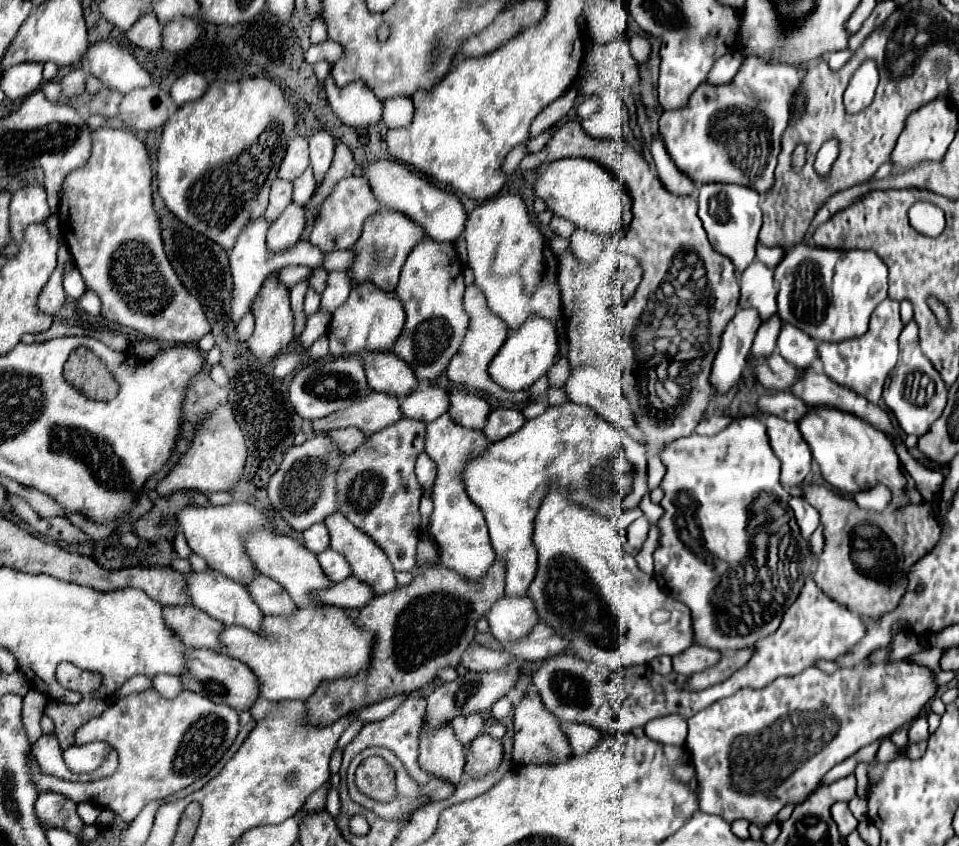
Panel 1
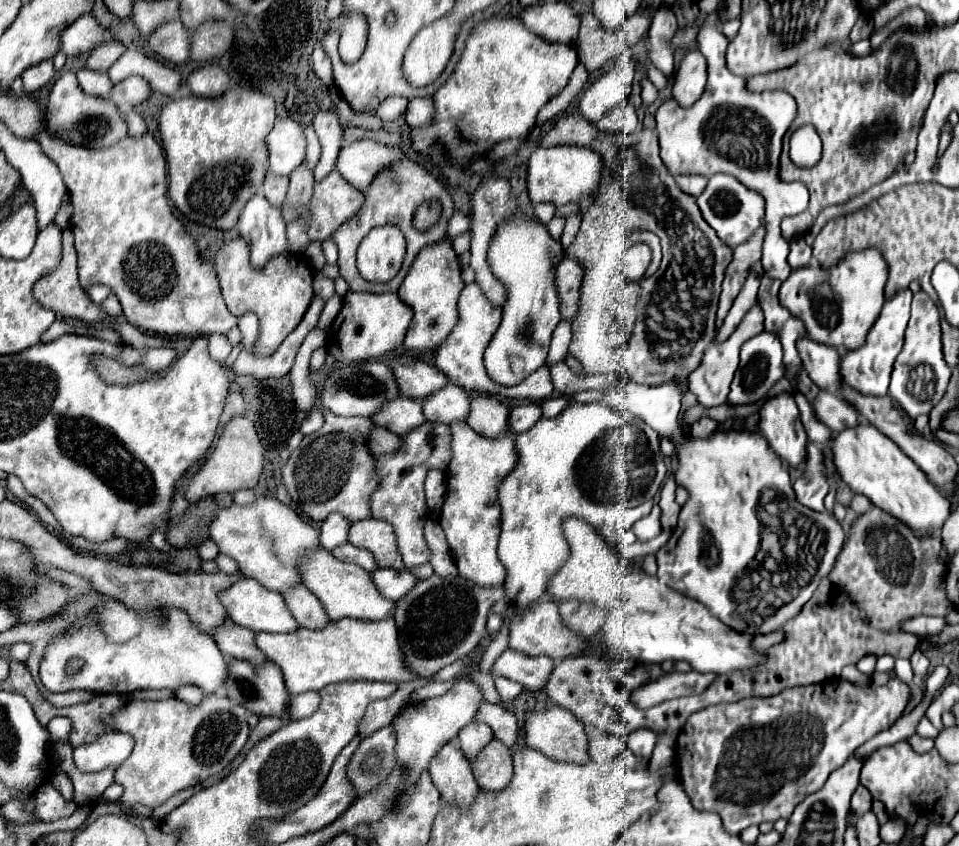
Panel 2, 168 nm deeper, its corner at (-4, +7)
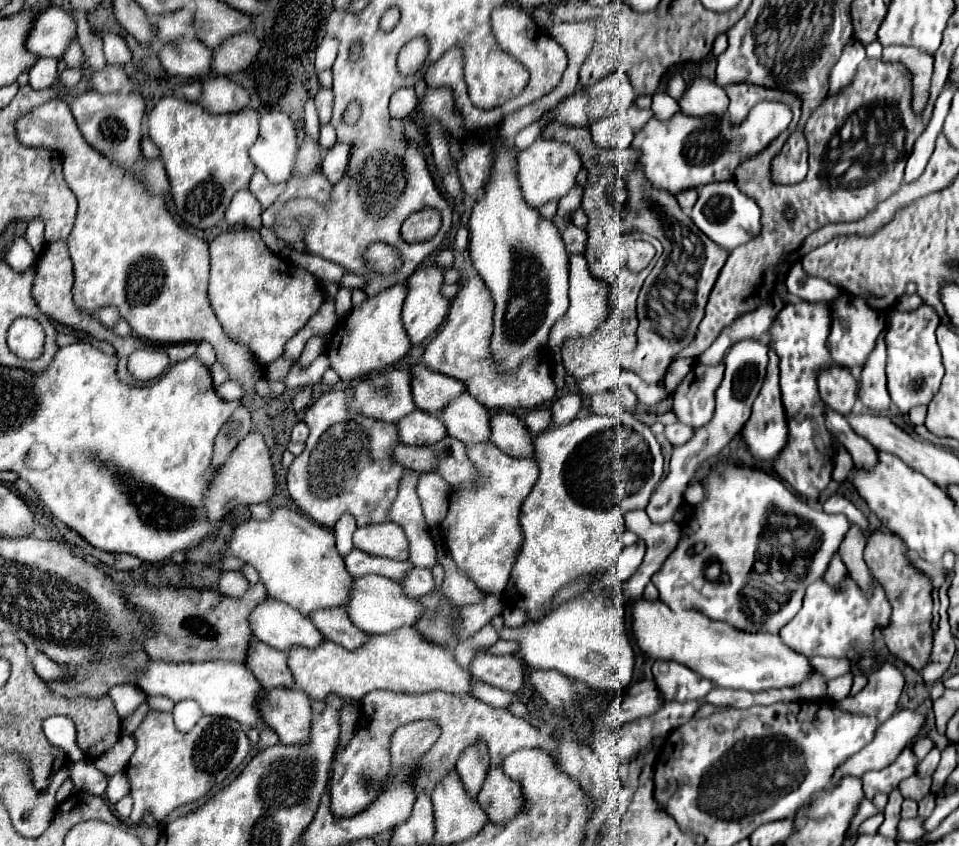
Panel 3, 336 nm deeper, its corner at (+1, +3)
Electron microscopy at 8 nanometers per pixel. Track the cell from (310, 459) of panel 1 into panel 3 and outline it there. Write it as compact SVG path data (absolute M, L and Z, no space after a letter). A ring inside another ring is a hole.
M349 389L329 391L303 413L301 419L311 429L311 437L287 473L287 489L297 507L315 523L327 527L333 527L345 511L353 513L359 527L387 521L387 513L397 497L397 487L407 471L393 459L393 449L401 443L397 425L351 411L351 397L353 393L349 393Z

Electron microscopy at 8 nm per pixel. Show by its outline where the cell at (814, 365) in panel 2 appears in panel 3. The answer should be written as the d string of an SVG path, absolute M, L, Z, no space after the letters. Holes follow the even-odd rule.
M839 365L825 369L825 373L819 377L821 399L839 415L847 415L853 409L857 401L857 389L859 381L851 375L849 369Z

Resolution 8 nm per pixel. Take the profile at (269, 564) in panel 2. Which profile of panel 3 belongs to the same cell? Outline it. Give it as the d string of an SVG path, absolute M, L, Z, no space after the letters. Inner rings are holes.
M273 509L267 521L241 523L231 537L231 555L253 565L269 591L269 597L289 603L303 615L315 609L345 607L351 599L353 577L345 571L343 557L335 549L335 533L291 509Z

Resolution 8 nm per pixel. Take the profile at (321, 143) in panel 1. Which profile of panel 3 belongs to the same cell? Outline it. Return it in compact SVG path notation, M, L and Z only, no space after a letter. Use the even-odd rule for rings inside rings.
M321 87L317 91L317 95L315 95L315 103L317 103L319 121L321 123L329 123L331 121L331 111L333 111L333 89Z

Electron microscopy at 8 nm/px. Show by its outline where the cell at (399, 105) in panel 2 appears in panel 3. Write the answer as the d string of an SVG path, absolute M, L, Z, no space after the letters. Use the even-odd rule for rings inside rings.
M397 89L391 97L391 105L389 105L391 113L395 117L409 117L415 109L417 109L417 95L415 89Z

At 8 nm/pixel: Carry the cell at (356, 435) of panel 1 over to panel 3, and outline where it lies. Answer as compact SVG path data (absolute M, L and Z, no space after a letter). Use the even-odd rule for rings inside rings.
M399 445L393 451L397 463L411 471L427 471L439 463L439 457L429 447L413 447L413 445Z

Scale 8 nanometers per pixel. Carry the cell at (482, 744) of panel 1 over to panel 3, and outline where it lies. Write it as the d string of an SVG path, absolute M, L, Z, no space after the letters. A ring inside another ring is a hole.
M501 767L489 769L489 777L485 779L485 785L477 801L489 815L489 821L493 821L495 825L503 825L511 821L515 815L523 811L525 805L521 785L517 781L511 781L501 771Z

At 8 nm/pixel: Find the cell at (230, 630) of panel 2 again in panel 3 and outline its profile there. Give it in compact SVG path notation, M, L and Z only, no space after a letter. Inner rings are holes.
M253 641L253 645L249 647L247 667L249 671L253 671L255 677L259 677L265 689L295 687L293 673L287 665L287 653L281 653L261 641Z

